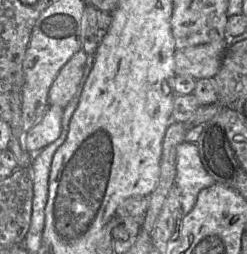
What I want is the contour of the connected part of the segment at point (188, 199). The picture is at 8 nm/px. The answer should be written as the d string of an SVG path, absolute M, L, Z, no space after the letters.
M204 124L187 130L184 141L177 146L176 176L174 185L179 190L182 213L189 213L195 205L198 193L216 181L205 170L197 146Z

